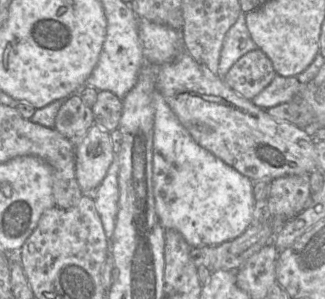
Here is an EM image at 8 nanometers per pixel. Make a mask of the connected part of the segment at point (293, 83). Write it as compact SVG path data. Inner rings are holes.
M277 74L272 82L256 95L251 102L266 110L293 100L303 85L296 76L285 77Z

